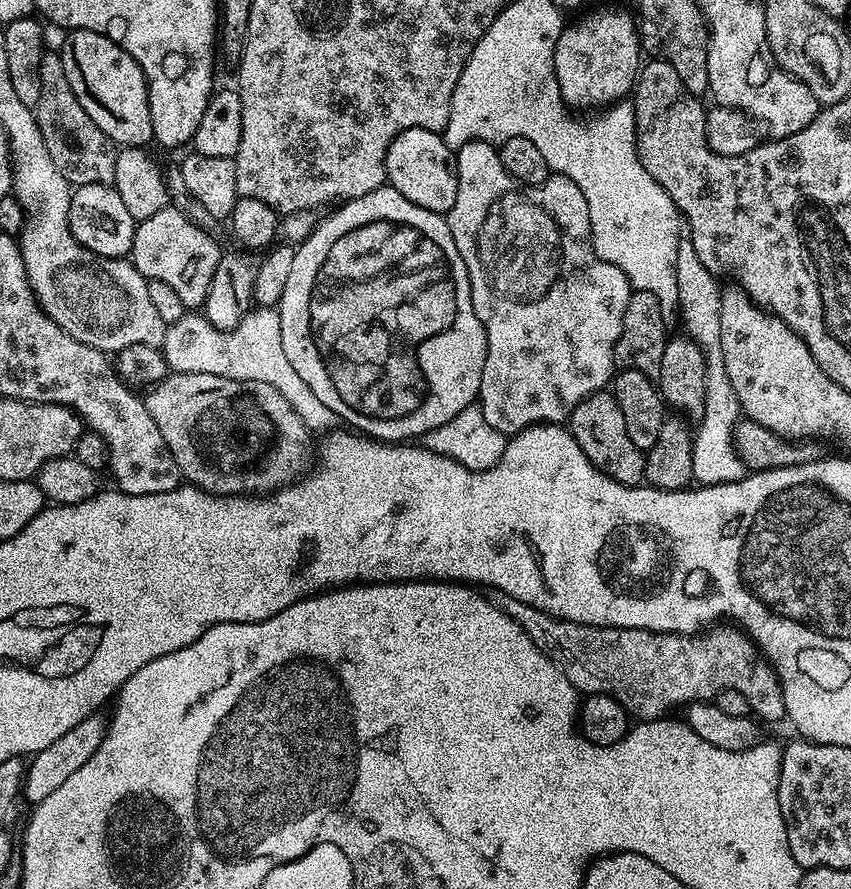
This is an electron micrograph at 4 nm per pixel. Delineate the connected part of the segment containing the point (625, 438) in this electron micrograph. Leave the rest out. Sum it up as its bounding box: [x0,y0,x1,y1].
[570,390,645,485]

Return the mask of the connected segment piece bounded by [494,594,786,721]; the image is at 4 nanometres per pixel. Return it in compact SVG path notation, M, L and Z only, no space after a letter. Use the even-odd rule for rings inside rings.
M503 594L497 595L494 602L510 614L522 630L526 630L543 652L559 658L573 681L583 685L597 680L601 693L626 701L629 713L633 717L640 716L636 718L641 721L667 717L671 713L668 711L679 704L687 706L693 702L711 701L721 690L730 687L736 676L740 676L736 668L756 668L756 705L752 712L761 721L785 719L786 702L782 698L782 686L776 671L771 664L752 664L752 651L756 648L748 648L748 637L739 627L716 626L707 634L679 636L676 632L603 628L559 620L518 602L518 598Z

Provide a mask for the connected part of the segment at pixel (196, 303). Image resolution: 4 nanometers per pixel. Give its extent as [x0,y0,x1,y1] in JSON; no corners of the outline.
[130,206,222,309]

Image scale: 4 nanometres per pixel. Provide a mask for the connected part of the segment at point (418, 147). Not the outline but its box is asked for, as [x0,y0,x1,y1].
[384,128,458,214]

